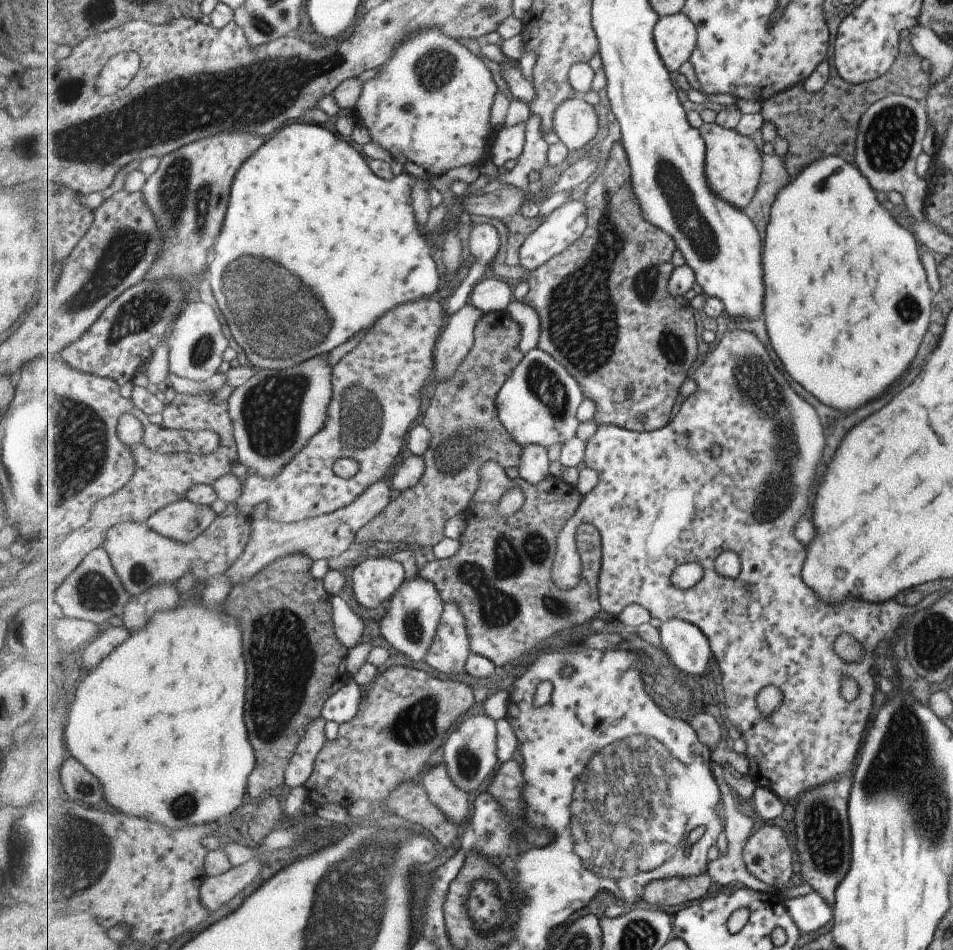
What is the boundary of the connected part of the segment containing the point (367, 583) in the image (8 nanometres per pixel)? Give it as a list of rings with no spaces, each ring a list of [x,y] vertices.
[[[370,557],[352,572],[353,594],[364,608],[377,608],[400,589],[405,580],[401,562],[389,557]]]

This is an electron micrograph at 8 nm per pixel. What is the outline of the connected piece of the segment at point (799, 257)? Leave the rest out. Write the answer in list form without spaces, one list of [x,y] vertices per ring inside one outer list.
[[[825,157],[824,159],[812,162],[807,165],[798,177],[792,180],[777,195],[771,210],[771,224],[767,230],[764,240],[764,262],[765,262],[765,298],[764,298],[764,319],[769,328],[769,336],[773,340],[773,346],[777,354],[783,358],[783,364],[787,372],[801,384],[805,390],[819,400],[821,404],[833,408],[833,410],[855,410],[863,406],[869,400],[879,398],[909,366],[913,360],[917,346],[925,334],[927,322],[929,322],[929,302],[931,292],[925,282],[925,274],[921,268],[921,262],[917,258],[917,244],[913,235],[906,229],[899,228],[893,224],[893,218],[883,210],[873,190],[869,188],[864,175],[855,164],[845,162],[839,157]]]

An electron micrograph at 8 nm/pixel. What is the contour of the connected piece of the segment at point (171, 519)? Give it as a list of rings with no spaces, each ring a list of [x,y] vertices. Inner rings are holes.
[[[185,498],[153,514],[147,523],[166,537],[188,543],[200,537],[217,517],[213,508]]]

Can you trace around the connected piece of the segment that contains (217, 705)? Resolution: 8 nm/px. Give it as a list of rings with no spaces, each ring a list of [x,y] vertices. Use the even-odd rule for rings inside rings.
[[[199,598],[199,602],[198,602],[198,603],[197,603],[197,602],[186,602],[186,603],[184,603],[184,604],[181,604],[181,605],[179,605],[179,606],[177,606],[177,608],[176,608],[176,609],[175,609],[175,610],[172,610],[172,611],[169,611],[169,612],[165,612],[165,611],[161,611],[161,612],[158,612],[158,613],[156,613],[156,615],[155,615],[155,616],[154,616],[154,617],[153,617],[153,618],[152,618],[152,621],[151,621],[151,622],[150,622],[150,623],[148,623],[148,624],[147,624],[147,625],[146,625],[146,626],[145,626],[145,627],[143,627],[143,628],[142,628],[142,629],[141,629],[141,630],[140,630],[140,631],[139,631],[139,632],[136,632],[136,633],[131,633],[131,635],[129,635],[129,638],[127,638],[127,640],[125,640],[125,642],[123,642],[123,644],[120,644],[120,645],[119,645],[119,646],[118,646],[118,647],[117,647],[117,648],[116,648],[116,649],[115,649],[115,650],[114,650],[114,651],[113,651],[113,652],[112,652],[112,653],[111,653],[111,654],[110,654],[110,655],[109,655],[109,656],[107,656],[107,658],[105,658],[105,660],[103,660],[103,662],[101,662],[101,664],[100,664],[100,665],[99,665],[99,666],[98,666],[98,667],[97,667],[97,668],[96,668],[96,669],[95,669],[95,670],[94,670],[94,671],[91,671],[91,672],[89,672],[89,674],[82,674],[82,675],[80,675],[80,676],[79,676],[79,677],[78,677],[78,679],[77,679],[77,680],[76,680],[76,682],[75,682],[75,684],[74,684],[74,686],[73,686],[73,698],[72,698],[72,700],[71,700],[71,707],[70,707],[70,708],[69,708],[69,716],[68,716],[68,718],[67,718],[67,724],[66,724],[66,726],[65,726],[65,730],[64,730],[64,737],[65,737],[65,742],[66,742],[66,743],[67,743],[67,748],[68,748],[68,749],[69,749],[69,752],[70,752],[70,756],[73,756],[73,757],[75,757],[75,758],[76,758],[76,759],[77,759],[77,760],[78,760],[78,761],[79,761],[79,762],[82,762],[82,763],[84,763],[84,765],[85,765],[85,766],[86,766],[86,767],[88,767],[88,769],[89,769],[89,770],[90,770],[90,771],[92,771],[92,773],[93,773],[93,774],[94,774],[94,775],[96,775],[96,777],[97,777],[97,778],[101,778],[101,784],[102,784],[102,785],[103,785],[103,786],[104,786],[104,793],[105,793],[105,796],[106,796],[106,802],[107,802],[107,803],[108,803],[108,804],[110,804],[110,805],[111,805],[111,806],[113,806],[113,808],[117,808],[117,810],[118,810],[118,811],[121,811],[121,812],[122,812],[122,813],[125,813],[125,814],[129,814],[129,816],[137,816],[137,818],[145,818],[145,820],[151,820],[151,822],[159,822],[159,824],[163,824],[163,826],[167,826],[167,828],[173,828],[173,829],[179,829],[179,830],[181,830],[181,829],[184,829],[184,828],[185,828],[185,827],[190,827],[190,826],[193,826],[193,825],[213,825],[213,824],[214,824],[214,823],[219,823],[219,822],[220,822],[220,821],[223,821],[223,820],[225,820],[225,819],[227,819],[227,818],[228,818],[228,817],[231,817],[231,816],[232,816],[232,815],[233,815],[233,814],[236,814],[236,813],[237,813],[237,812],[238,812],[238,811],[239,811],[239,810],[240,810],[240,808],[241,808],[241,807],[243,807],[243,806],[244,806],[244,805],[243,805],[243,804],[245,804],[245,802],[243,802],[243,800],[245,800],[245,794],[247,794],[247,793],[249,793],[249,792],[248,792],[248,780],[249,780],[249,777],[250,777],[250,776],[251,776],[251,774],[252,774],[252,772],[253,772],[253,771],[254,771],[254,769],[255,769],[255,768],[256,768],[256,762],[257,762],[257,759],[258,759],[258,758],[257,758],[257,755],[256,755],[256,750],[255,750],[255,749],[254,749],[254,746],[253,746],[253,745],[252,745],[252,740],[251,740],[251,739],[250,739],[250,738],[249,738],[249,729],[248,729],[248,724],[247,724],[247,723],[246,723],[246,718],[245,718],[245,690],[247,690],[247,688],[245,688],[245,686],[247,686],[247,664],[245,664],[245,656],[243,656],[243,648],[244,648],[244,646],[243,646],[243,634],[241,634],[241,628],[239,628],[239,622],[238,622],[238,620],[237,620],[237,619],[236,619],[236,618],[235,618],[235,617],[231,617],[231,616],[230,616],[230,615],[227,615],[227,614],[226,614],[226,612],[225,612],[225,611],[224,611],[224,608],[223,608],[223,607],[222,607],[222,608],[221,608],[221,609],[218,609],[218,610],[217,610],[217,611],[215,611],[215,610],[214,610],[214,609],[209,609],[209,608],[208,608],[208,607],[205,607],[205,606],[204,606],[204,605],[203,605],[203,604],[202,604],[202,598]]]

